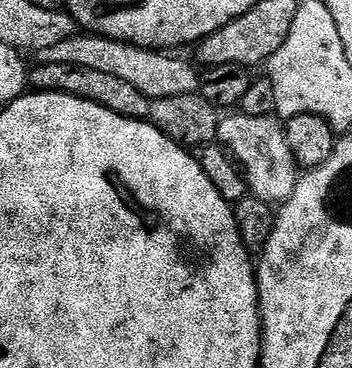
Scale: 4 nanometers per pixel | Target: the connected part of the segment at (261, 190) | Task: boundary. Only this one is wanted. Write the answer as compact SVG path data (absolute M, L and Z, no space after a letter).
M231 112L228 118L219 118L218 141L229 151L232 158L239 163L244 176L247 177L248 191L254 197L272 204L282 204L293 192L293 188L301 177L300 167L293 160L293 152L289 152L289 140L285 140L285 132L278 117L262 118L261 116L249 116L242 112Z

